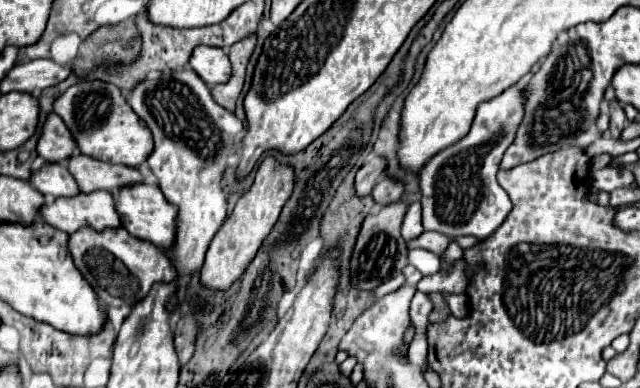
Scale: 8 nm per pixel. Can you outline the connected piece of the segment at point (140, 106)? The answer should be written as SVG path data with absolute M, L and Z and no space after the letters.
M172 70L160 80L146 78L132 90L128 104L152 130L154 150L148 158L148 166L158 178L166 200L180 208L178 234L172 248L176 258L172 258L172 262L178 268L178 284L184 286L192 272L202 268L208 244L226 220L228 194L222 186L222 178L236 136L242 132L244 124L236 114L214 102L210 88L194 70Z

